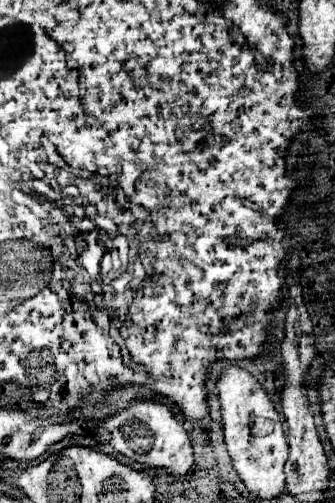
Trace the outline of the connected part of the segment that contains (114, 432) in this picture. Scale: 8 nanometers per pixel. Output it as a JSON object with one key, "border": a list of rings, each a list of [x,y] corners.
{"border":[[[132,400],[128,408],[124,408],[124,412],[106,416],[98,422],[98,428],[94,430],[94,440],[98,440],[98,436],[102,436],[102,442],[110,442],[120,454],[128,456],[130,460],[148,464],[150,468],[166,468],[170,474],[176,476],[184,476],[194,462],[192,444],[186,430],[176,420],[172,408],[158,400]]]}

